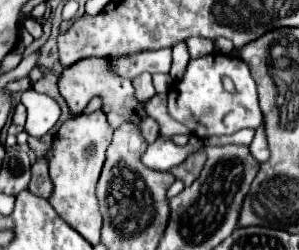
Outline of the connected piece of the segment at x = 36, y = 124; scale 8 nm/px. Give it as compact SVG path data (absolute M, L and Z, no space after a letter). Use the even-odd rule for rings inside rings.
M26 91L22 95L22 103L28 109L26 131L32 137L44 137L60 119L60 105L50 95Z

